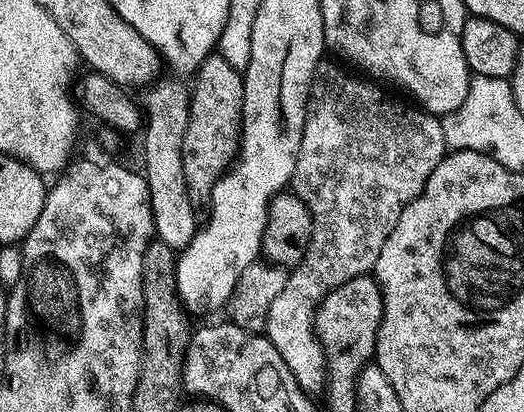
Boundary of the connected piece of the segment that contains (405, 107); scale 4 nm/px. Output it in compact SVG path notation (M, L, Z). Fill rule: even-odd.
M322 59L315 67L302 141L298 145L290 184L293 194L310 209L312 236L302 261L289 270L286 286L278 297L274 297L264 326L268 339L274 349L282 353L282 361L292 370L298 385L309 393L321 392L326 385L324 351L314 330L316 309L321 300L346 281L369 274L375 268L378 253L382 253L386 237L390 237L398 217L402 217L402 209L422 193L430 173L434 173L446 154L442 125L437 116L413 105L407 98L391 99L383 95L375 82L356 75L328 59Z

